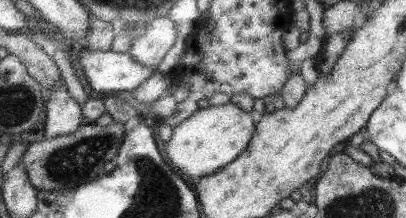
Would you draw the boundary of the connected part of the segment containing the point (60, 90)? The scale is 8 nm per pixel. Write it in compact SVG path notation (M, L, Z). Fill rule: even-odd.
M54 84L46 107L46 140L71 135L86 123L82 105L70 96L66 84Z

